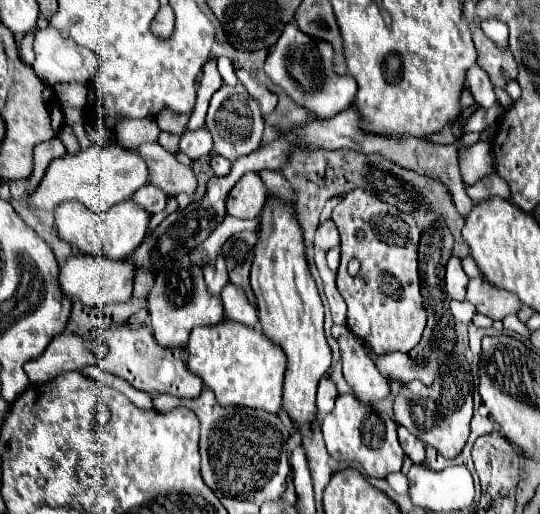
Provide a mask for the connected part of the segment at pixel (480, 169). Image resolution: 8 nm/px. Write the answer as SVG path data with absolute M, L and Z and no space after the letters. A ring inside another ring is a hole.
M477 141L469 147L463 147L459 151L459 167L463 171L463 183L465 185L477 183L483 175L493 173L495 167L493 167L491 145Z

